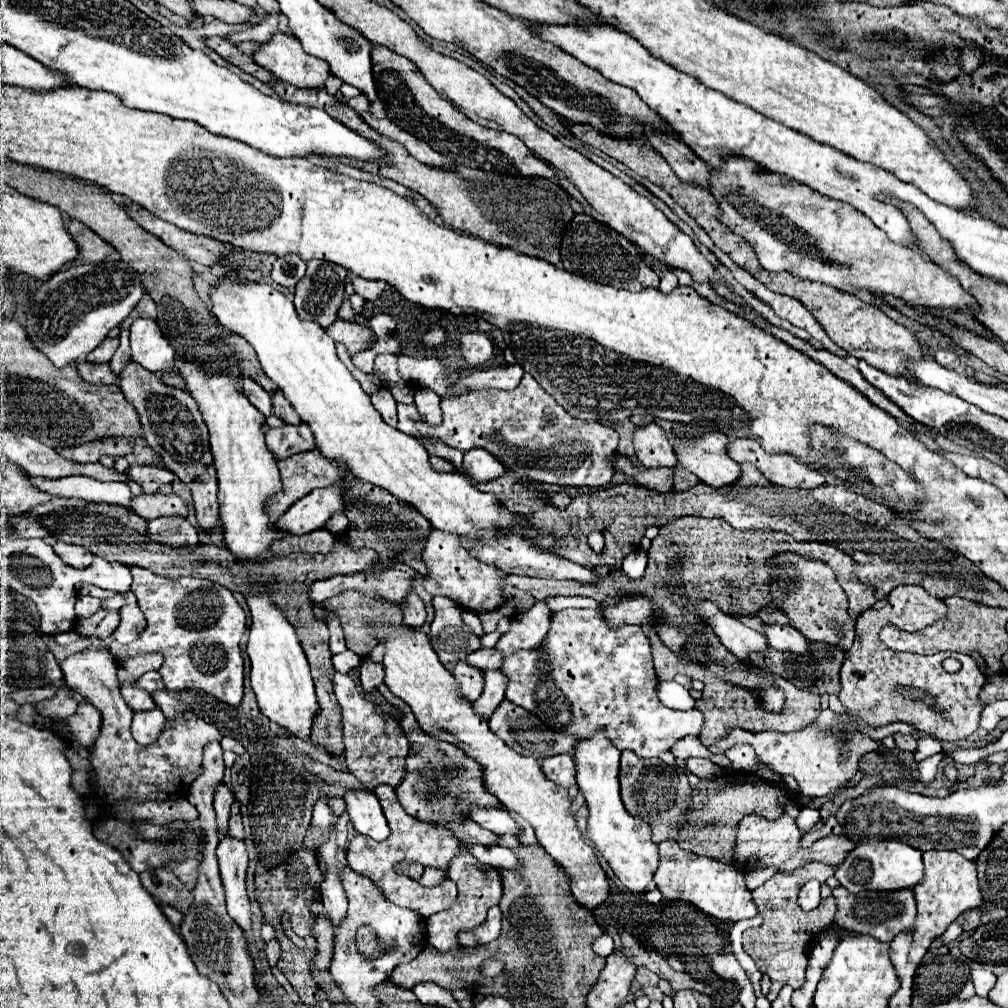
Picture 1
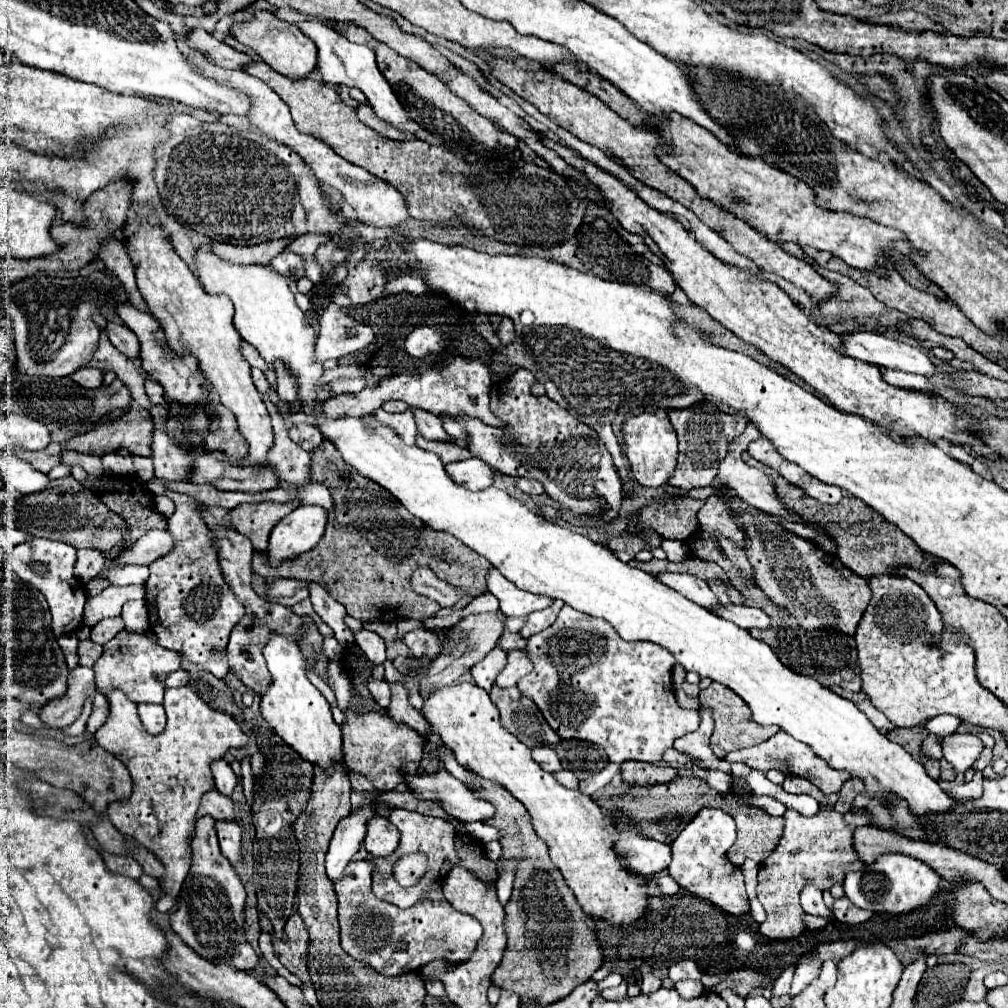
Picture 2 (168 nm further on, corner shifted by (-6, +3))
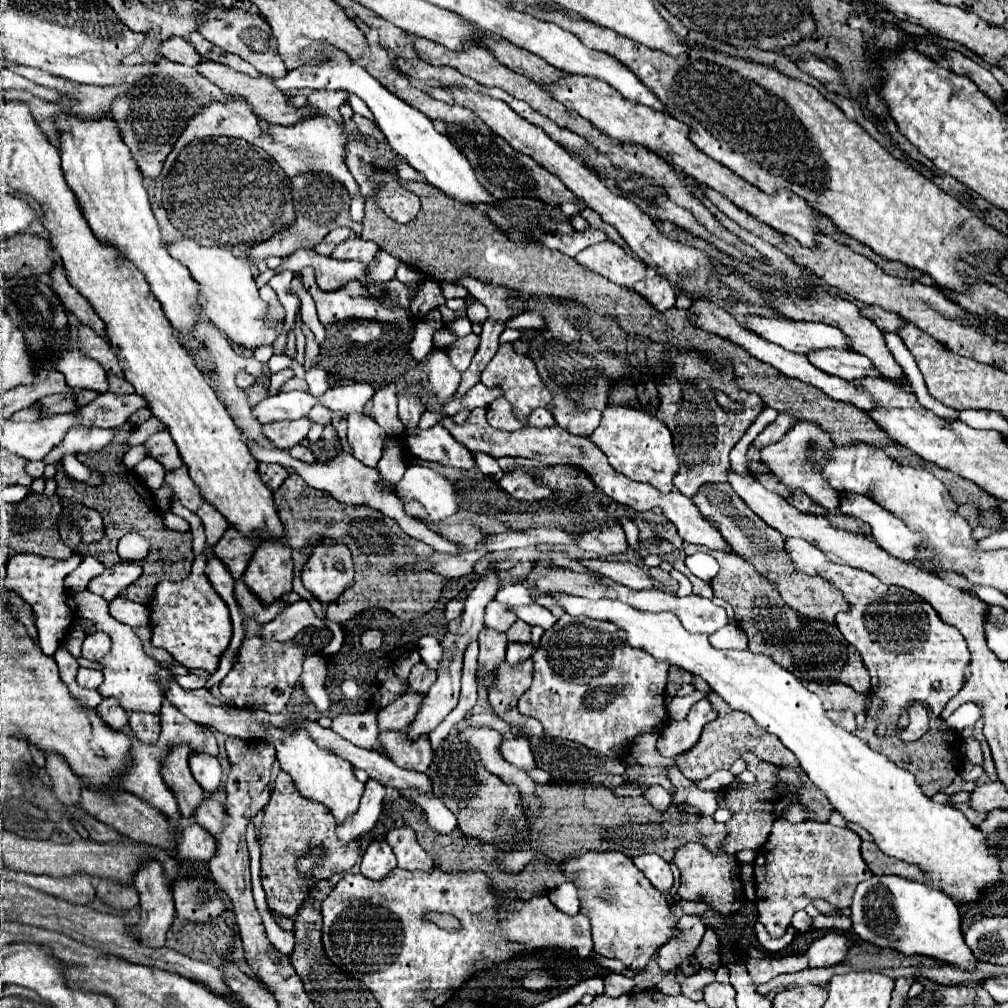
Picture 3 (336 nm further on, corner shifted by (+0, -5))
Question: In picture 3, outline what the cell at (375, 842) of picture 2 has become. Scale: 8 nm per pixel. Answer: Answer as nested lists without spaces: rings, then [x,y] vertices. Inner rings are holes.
[[[386,840],[370,842],[370,846],[362,856],[360,872],[372,880],[382,880],[394,868],[396,868],[396,858],[388,842]]]

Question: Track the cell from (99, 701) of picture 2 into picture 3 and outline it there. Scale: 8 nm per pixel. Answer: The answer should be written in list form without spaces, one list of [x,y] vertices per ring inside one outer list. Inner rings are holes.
[[[104,698],[100,702],[100,706],[96,708],[96,714],[112,728],[112,730],[122,730],[128,724],[128,716],[124,712],[124,708],[120,708],[120,704],[114,698]]]

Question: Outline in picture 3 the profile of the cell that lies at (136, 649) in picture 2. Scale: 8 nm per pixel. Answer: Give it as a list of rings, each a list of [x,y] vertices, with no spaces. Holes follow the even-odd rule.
[[[88,590],[72,594],[68,598],[68,606],[82,618],[88,618],[96,624],[98,630],[106,632],[112,638],[112,648],[110,652],[100,660],[102,664],[102,674],[104,674],[104,682],[98,688],[98,692],[104,698],[116,698],[120,702],[120,706],[124,706],[124,710],[136,710],[136,712],[152,712],[158,714],[162,700],[166,698],[166,682],[172,680],[172,672],[158,664],[154,658],[150,658],[144,648],[142,648],[142,640],[134,634],[134,630],[130,626],[124,626],[120,622],[116,622],[110,614],[108,614],[108,602]]]

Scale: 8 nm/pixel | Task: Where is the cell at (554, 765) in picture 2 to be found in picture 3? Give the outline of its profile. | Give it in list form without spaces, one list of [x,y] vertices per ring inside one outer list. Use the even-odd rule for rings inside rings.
[[[510,738],[510,740],[504,740],[502,746],[500,746],[504,758],[522,768],[522,770],[534,770],[536,768],[536,762],[534,762],[534,754],[530,750],[530,742],[526,738]]]

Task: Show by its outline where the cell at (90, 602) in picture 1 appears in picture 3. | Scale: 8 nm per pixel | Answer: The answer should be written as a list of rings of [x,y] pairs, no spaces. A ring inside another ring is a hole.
[[[118,562],[116,566],[106,568],[100,576],[96,576],[88,584],[88,590],[110,602],[126,586],[136,582],[140,578],[140,574],[142,574],[142,562]]]

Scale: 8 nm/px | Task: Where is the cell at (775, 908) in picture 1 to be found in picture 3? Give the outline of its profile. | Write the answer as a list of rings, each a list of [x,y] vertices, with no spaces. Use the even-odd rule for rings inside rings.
[[[780,818],[774,822],[768,842],[756,852],[754,866],[754,882],[756,882],[756,908],[758,920],[766,926],[766,932],[772,938],[780,938],[786,934],[786,928],[796,910],[806,908],[814,900],[824,899],[837,908],[848,908],[852,903],[852,894],[858,882],[868,880],[872,872],[868,870],[866,862],[860,856],[860,836],[854,834],[850,828],[838,828],[830,822],[800,822],[790,824],[788,820]]]

